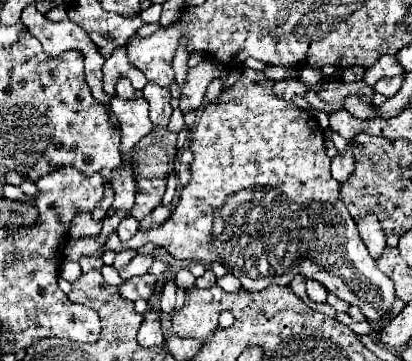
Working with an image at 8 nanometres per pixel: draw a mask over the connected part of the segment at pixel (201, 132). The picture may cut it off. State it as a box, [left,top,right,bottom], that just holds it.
[102,68,396,322]

